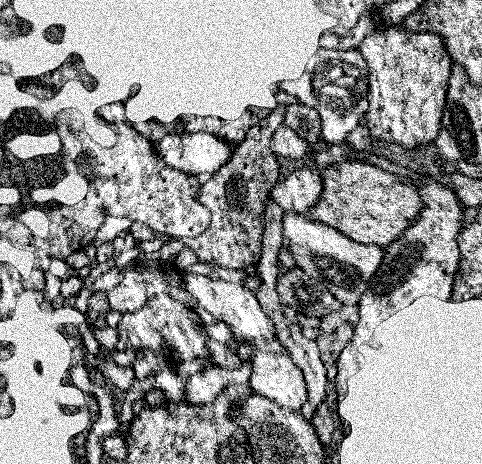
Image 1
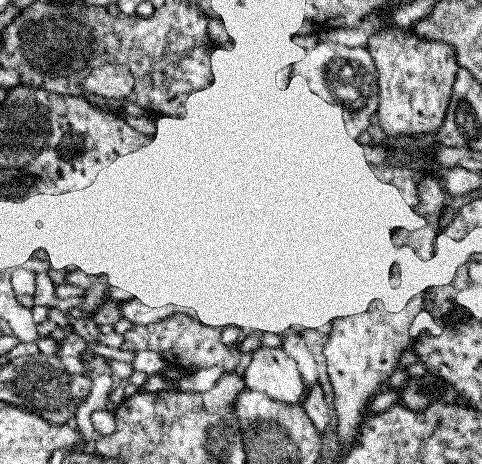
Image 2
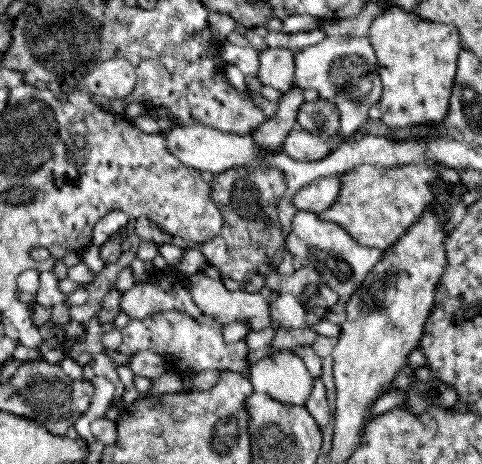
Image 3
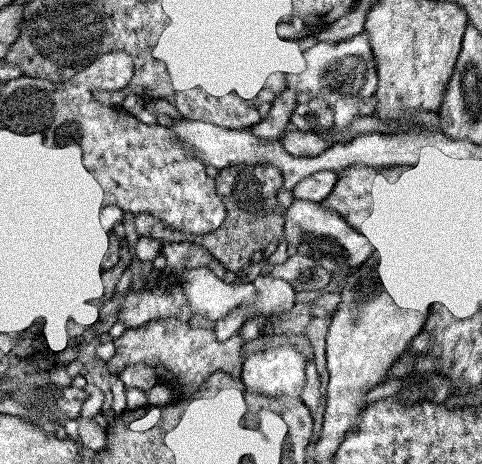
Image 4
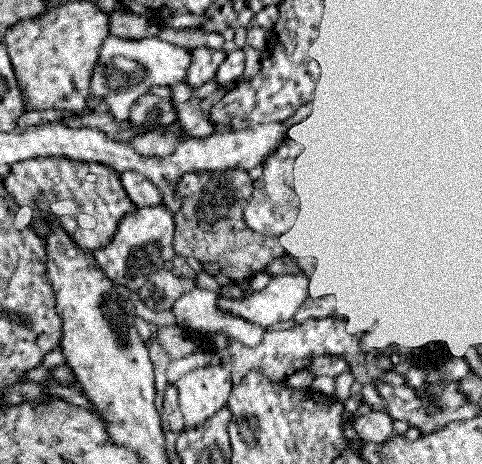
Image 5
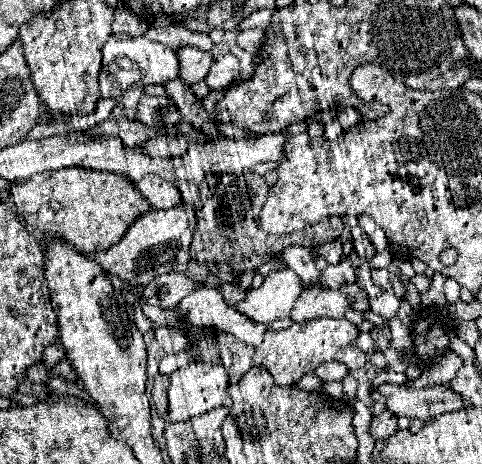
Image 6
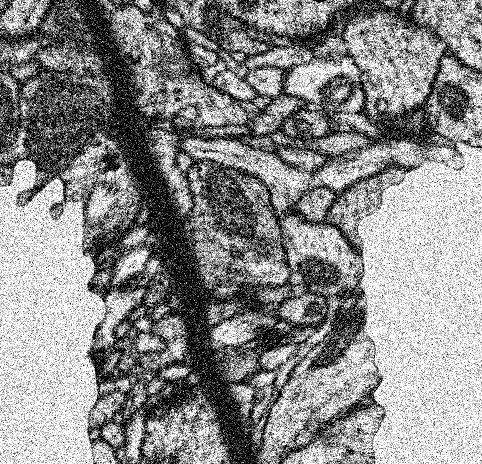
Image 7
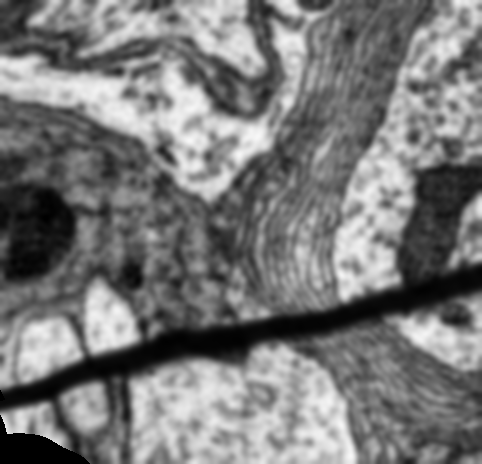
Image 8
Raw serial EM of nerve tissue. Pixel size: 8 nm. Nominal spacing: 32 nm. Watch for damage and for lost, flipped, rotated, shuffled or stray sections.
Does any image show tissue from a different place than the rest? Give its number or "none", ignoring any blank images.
8

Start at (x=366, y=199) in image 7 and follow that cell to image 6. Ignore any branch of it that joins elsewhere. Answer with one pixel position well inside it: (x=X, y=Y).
(x=88, y=210)

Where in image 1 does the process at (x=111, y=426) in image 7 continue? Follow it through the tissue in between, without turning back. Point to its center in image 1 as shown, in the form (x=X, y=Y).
(x=114, y=445)

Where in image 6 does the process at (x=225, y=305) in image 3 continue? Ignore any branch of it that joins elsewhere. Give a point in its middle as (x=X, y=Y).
(x=274, y=301)

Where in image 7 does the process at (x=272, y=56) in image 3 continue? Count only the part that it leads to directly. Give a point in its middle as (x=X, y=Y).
(x=266, y=83)

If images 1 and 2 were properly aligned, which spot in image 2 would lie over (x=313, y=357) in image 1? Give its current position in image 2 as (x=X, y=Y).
(x=301, y=347)

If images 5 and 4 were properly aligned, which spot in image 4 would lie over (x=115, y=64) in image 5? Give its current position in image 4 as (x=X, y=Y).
(x=356, y=62)

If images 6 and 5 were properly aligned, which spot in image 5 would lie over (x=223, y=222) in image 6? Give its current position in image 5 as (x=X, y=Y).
(x=204, y=221)

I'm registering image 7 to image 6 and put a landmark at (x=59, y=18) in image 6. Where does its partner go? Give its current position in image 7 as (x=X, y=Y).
(x=403, y=37)

